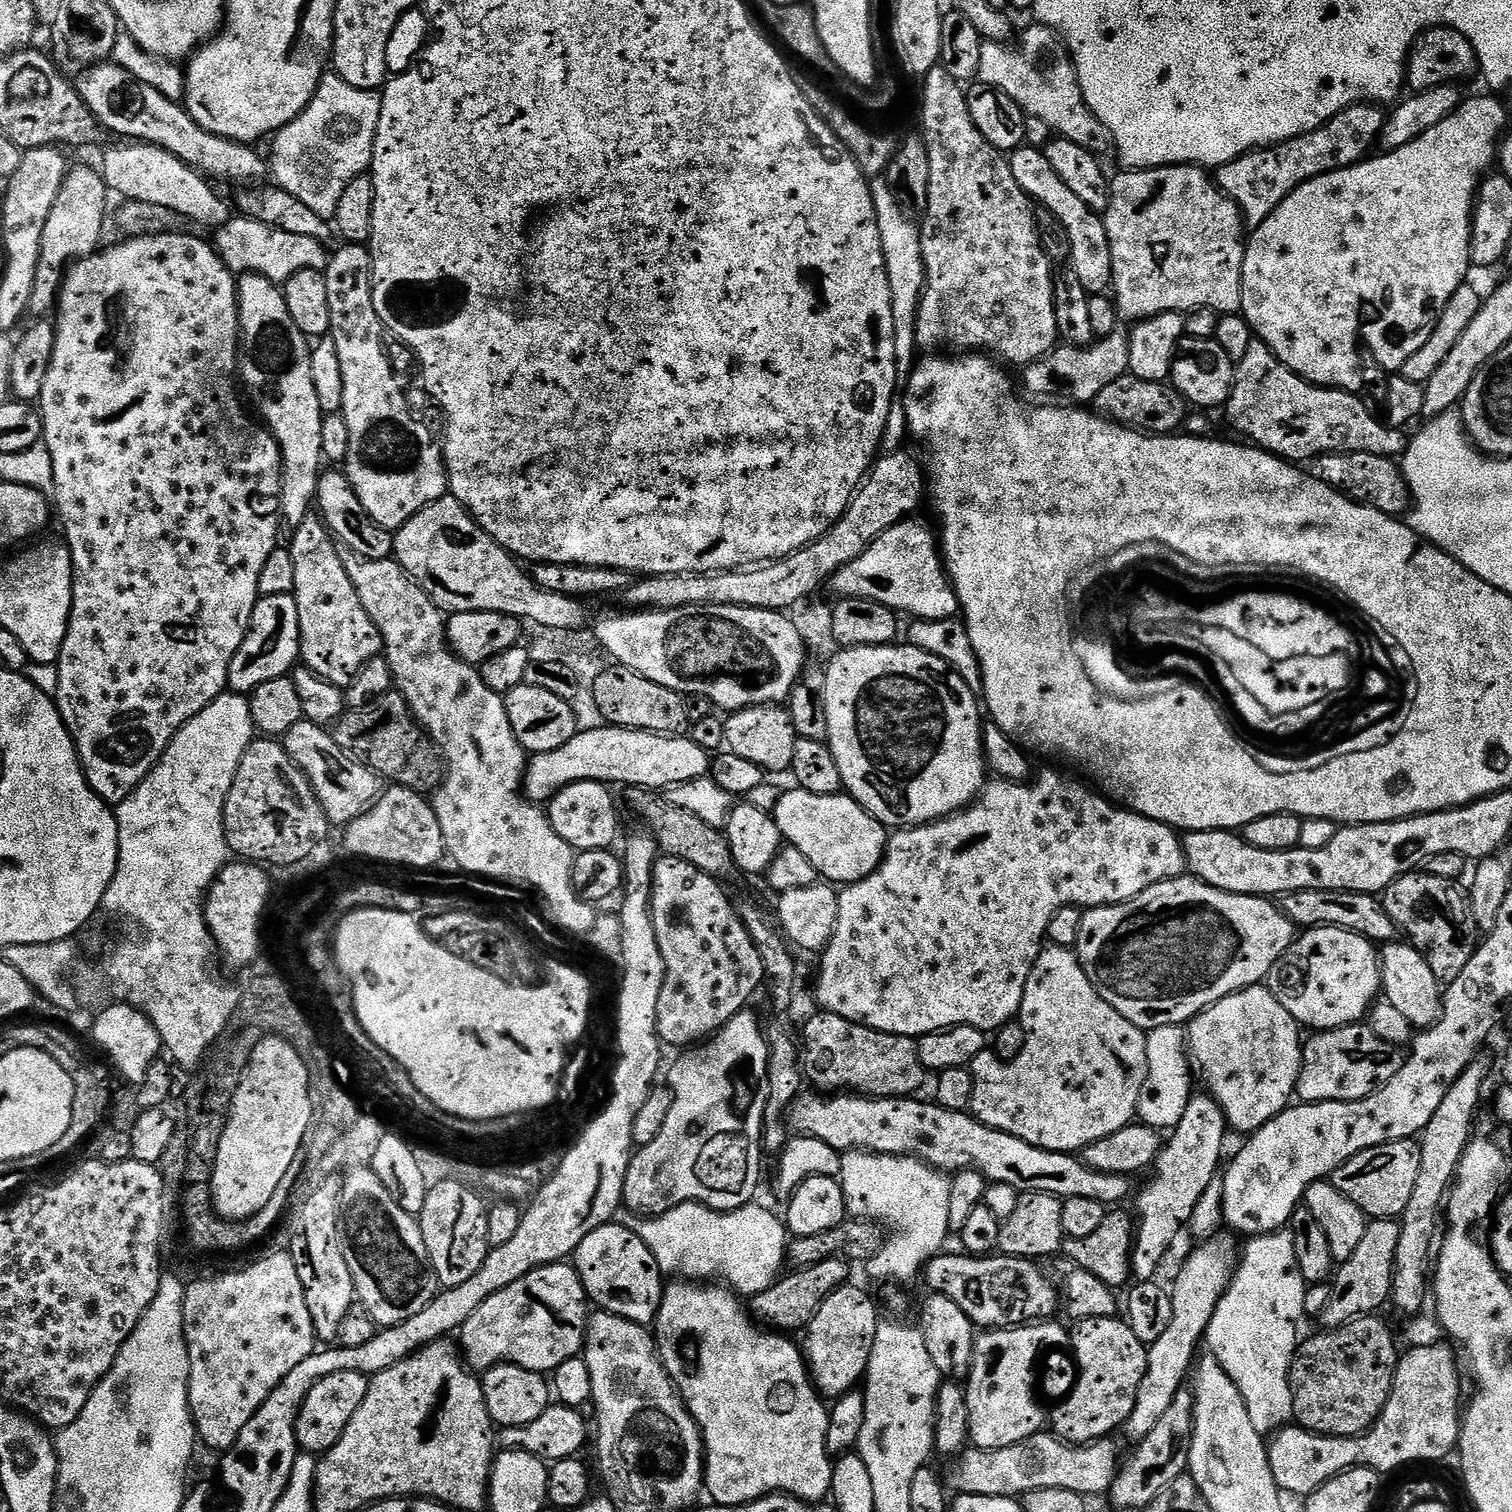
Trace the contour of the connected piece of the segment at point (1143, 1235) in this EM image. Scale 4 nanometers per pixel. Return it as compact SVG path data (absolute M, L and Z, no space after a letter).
M1200 1090L1189 1096L1186 1114L1182 1114L1178 1126L1171 1129L1169 1136L1172 1137L1163 1141L1154 1165L1156 1176L1150 1177L1148 1185L1141 1192L1139 1189L1134 1196L1136 1212L1134 1211L1132 1276L1140 1282L1148 1282L1155 1277L1152 1275L1167 1258L1180 1231L1183 1228L1185 1231L1191 1225L1198 1198L1206 1194L1206 1186L1210 1186L1210 1182L1217 1179L1221 1171L1222 1161L1225 1159L1224 1139L1230 1136L1230 1129L1218 1102L1207 1091Z

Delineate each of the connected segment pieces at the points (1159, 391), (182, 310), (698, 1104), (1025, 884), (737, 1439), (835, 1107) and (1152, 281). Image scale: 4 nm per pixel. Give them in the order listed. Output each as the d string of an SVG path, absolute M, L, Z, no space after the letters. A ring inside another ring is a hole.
M1131 374L1114 378L1110 386L1102 389L1094 401L1094 408L1105 420L1113 420L1124 428L1147 432L1153 436L1171 436L1185 427L1190 415L1190 405L1184 395L1168 382L1146 382Z
M187 231L171 232L170 234L158 234L157 236L134 236L121 239L121 244L113 248L105 247L95 254L76 261L69 267L60 295L54 309L54 323L56 325L56 341L54 342L54 358L50 362L50 370L46 370L46 383L42 386L42 394L38 401L40 417L44 419L43 444L50 450L50 462L54 470L52 488L56 492L54 496L54 508L60 511L60 520L64 523L63 539L68 545L72 555L72 613L68 619L68 633L62 642L62 654L58 661L60 673L58 674L58 690L55 694L56 709L64 719L64 725L76 743L76 753L80 756L80 762L84 769L84 777L88 779L88 785L106 801L109 806L120 804L135 788L138 787L152 772L153 766L160 761L166 746L174 738L174 734L190 718L194 718L210 702L214 702L228 688L228 675L230 674L230 662L234 654L242 646L242 642L248 633L248 627L254 614L254 606L261 594L258 590L258 578L262 574L262 566L266 566L266 558L277 548L276 535L282 529L282 517L280 515L280 485L284 479L284 463L278 442L272 433L265 430L255 419L248 417L246 409L240 405L236 397L237 381L234 377L238 372L238 357L240 355L240 306L238 303L238 280L234 273L224 264L223 258L216 252L211 243L199 240L196 236L187 236Z
M752 1010L739 1012L711 1038L687 1049L672 1064L667 1087L672 1089L670 1115L654 1142L629 1159L623 1207L640 1218L661 1216L680 1204L704 1204L716 1212L732 1212L753 1203L760 1184L764 1111L768 1101L768 1037Z
M1044 772L1038 776L1031 782L993 779L993 784L992 781L985 783L984 791L967 808L943 816L932 824L901 828L889 835L884 857L874 874L862 878L857 884L847 885L840 892L838 922L834 926L830 942L819 957L820 973L816 976L816 1000L823 1011L833 1012L855 1024L895 1036L919 1038L931 1032L941 1032L943 1028L957 1028L963 1024L981 1028L985 1034L995 1033L1003 1024L1017 1019L1030 970L1034 970L1034 962L1045 947L1050 918L1054 918L1058 910L1069 906L1087 910L1103 908L1106 904L1121 904L1134 899L1142 894L1142 890L1158 882L1185 875L1184 846L1177 829L1171 824L1151 820L1140 812L1117 806L1099 791L1091 792L1087 783L1079 784L1060 772Z
M672 1282L667 1285L664 1289L664 1297L660 1303L660 1308L656 1312L656 1319L654 1321L654 1335L656 1337L656 1351L660 1354L660 1363L664 1365L666 1374L674 1382L677 1392L684 1400L684 1404L688 1407L688 1413L694 1418L694 1422L700 1428L700 1436L704 1439L704 1488L712 1495L710 1498L712 1504L725 1504L726 1506L738 1506L739 1504L749 1504L755 1500L762 1500L766 1496L771 1496L773 1494L783 1494L785 1496L794 1496L798 1500L807 1500L809 1502L824 1502L829 1499L830 1493L832 1491L832 1466L834 1463L833 1457L828 1451L826 1446L826 1430L828 1429L828 1414L830 1411L829 1405L825 1403L819 1392L817 1392L816 1387L812 1384L812 1378L808 1375L808 1365L804 1359L804 1354L799 1343L796 1344L795 1339L789 1338L784 1334L777 1334L771 1330L761 1330L756 1321L752 1319L749 1309L744 1308L742 1305L741 1297L737 1293L733 1292L731 1288L727 1286L721 1286L716 1282Z
M812 1094L797 1096L796 1103L790 1112L790 1124L797 1133L807 1134L826 1142L831 1148L843 1154L853 1150L876 1152L880 1156L915 1156L931 1168L938 1168L945 1174L972 1169L978 1171L988 1182L1014 1186L1021 1194L1037 1192L1061 1198L1094 1198L1106 1206L1116 1206L1119 1200L1133 1195L1133 1181L1118 1174L1102 1174L1084 1163L1079 1155L1066 1152L1051 1152L1038 1146L1030 1146L1030 1142L1022 1142L1022 1138L1014 1138L1005 1132L999 1132L980 1123L968 1112L955 1112L941 1108L935 1102L923 1104L920 1098L897 1098L881 1100L870 1096L855 1094Z
M1171 164L1168 168L1120 170L1110 183L1110 206L1102 219L1110 238L1111 291L1116 292L1121 318L1139 322L1167 312L1187 314L1195 308L1213 308L1218 314L1239 313L1246 225L1240 207L1216 187L1215 179L1197 165ZM1124 228L1140 228L1140 232L1124 232Z

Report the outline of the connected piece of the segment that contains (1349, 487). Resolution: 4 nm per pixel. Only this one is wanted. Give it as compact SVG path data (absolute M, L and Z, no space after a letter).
M1330 452L1319 457L1319 479L1325 480L1336 492L1341 492L1360 504L1368 504L1387 516L1403 517L1411 509L1412 492L1404 477L1401 465L1395 459L1378 454L1357 452Z

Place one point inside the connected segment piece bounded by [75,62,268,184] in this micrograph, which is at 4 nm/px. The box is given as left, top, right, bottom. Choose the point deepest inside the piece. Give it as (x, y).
(129, 107)

